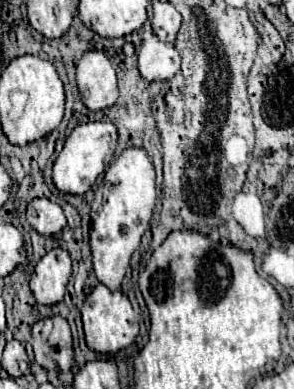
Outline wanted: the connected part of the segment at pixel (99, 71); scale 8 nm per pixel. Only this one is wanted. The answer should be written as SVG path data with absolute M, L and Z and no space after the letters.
M87 51L77 63L77 85L87 109L101 111L115 105L117 75L101 51Z

